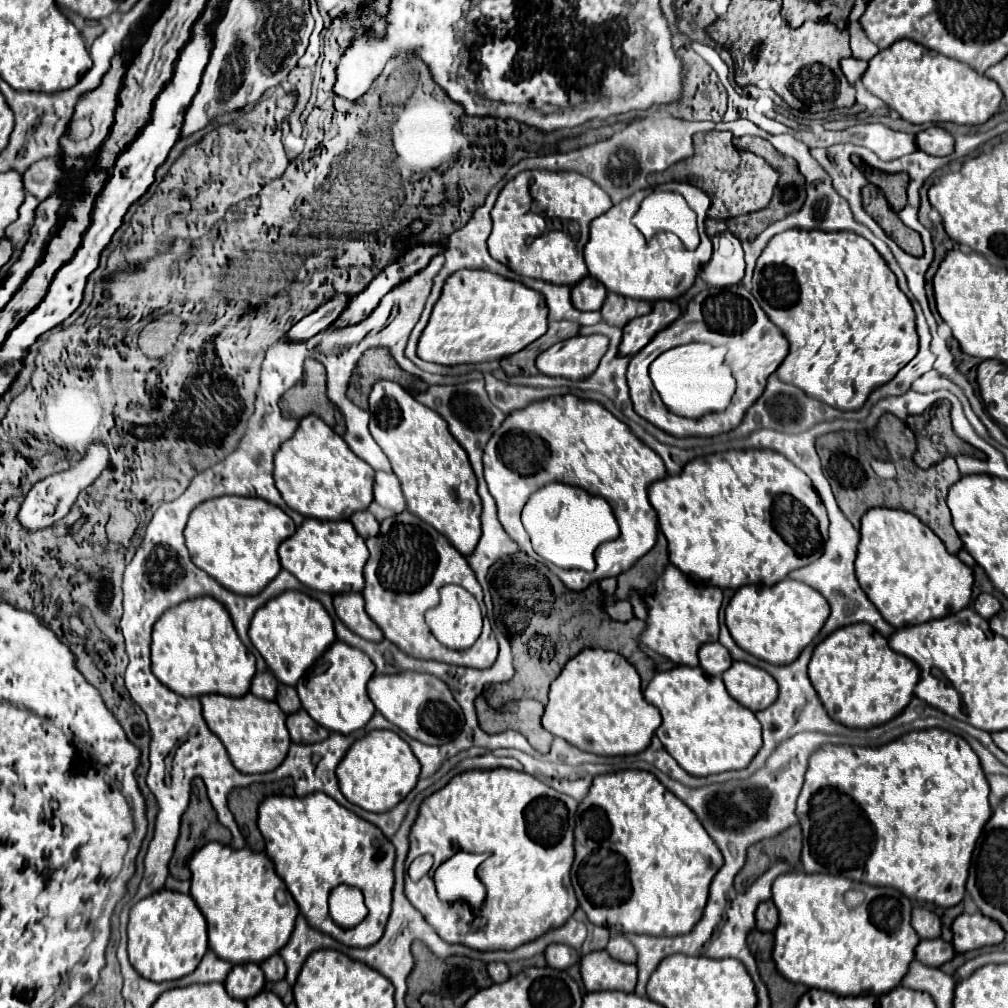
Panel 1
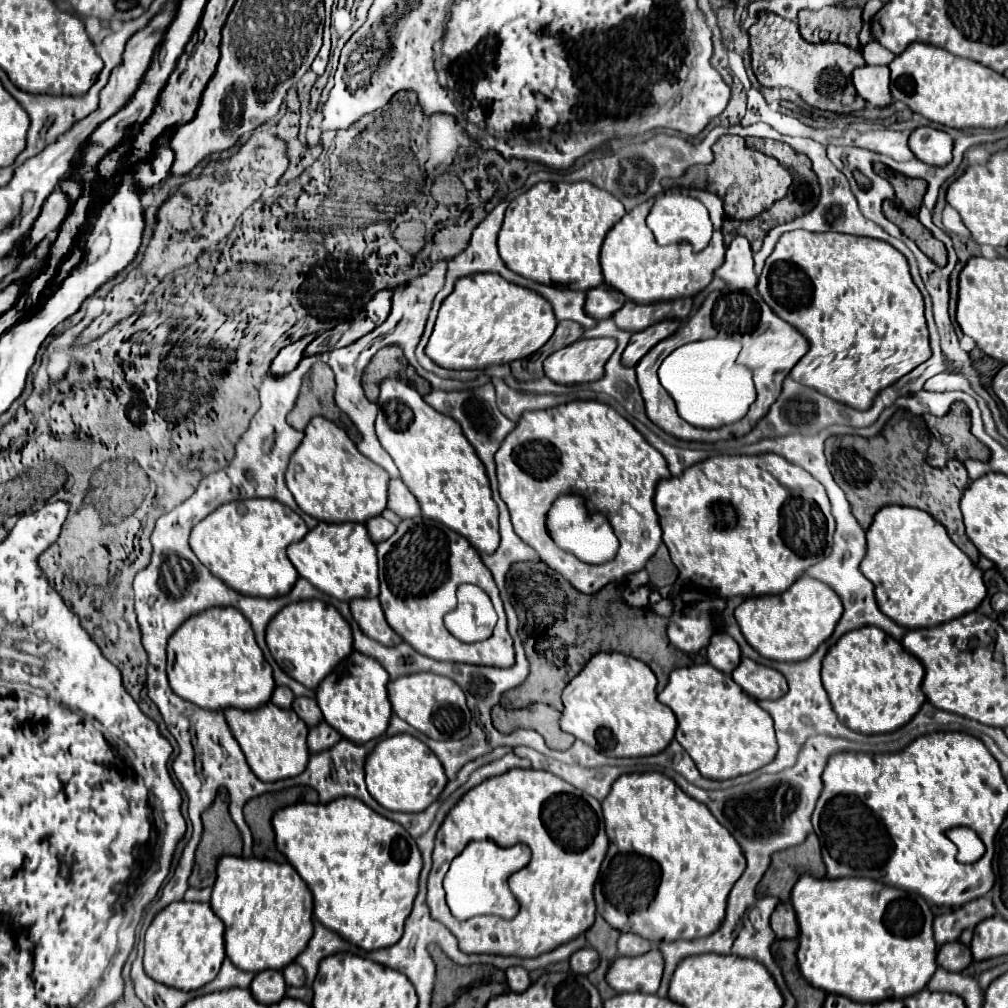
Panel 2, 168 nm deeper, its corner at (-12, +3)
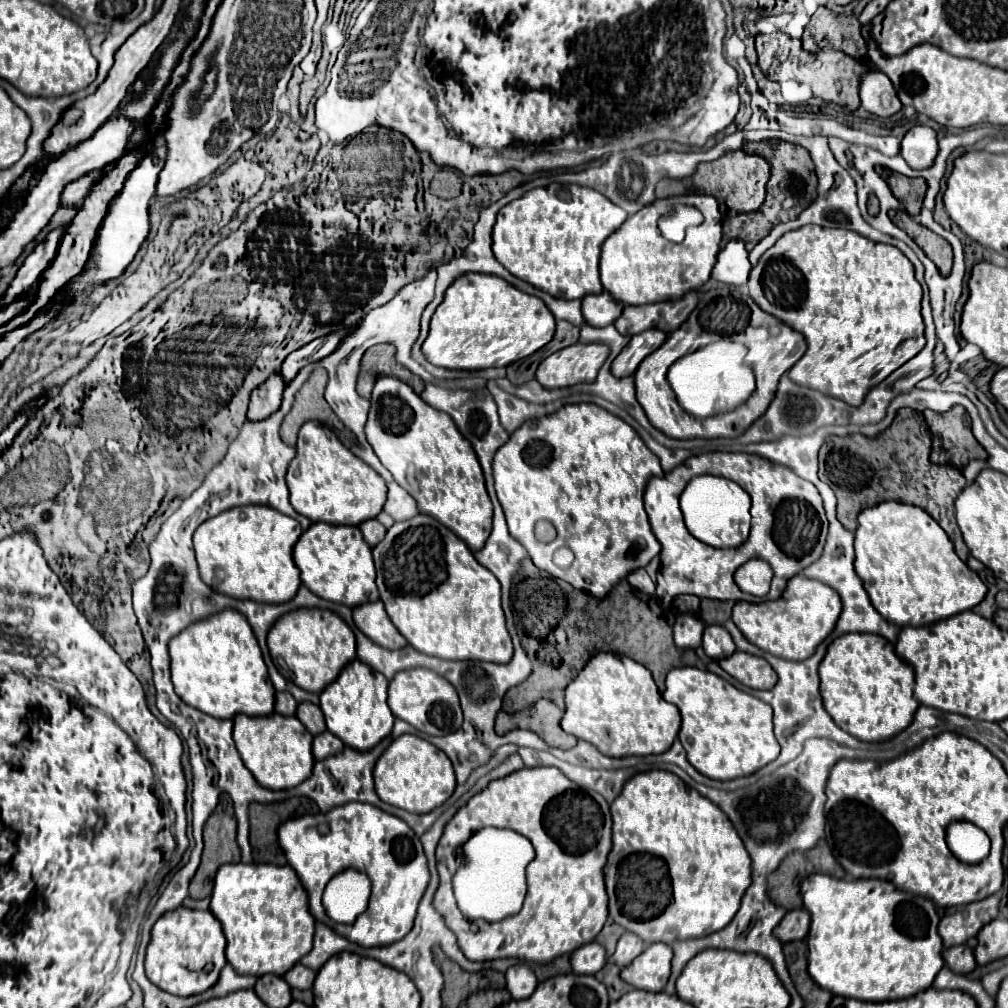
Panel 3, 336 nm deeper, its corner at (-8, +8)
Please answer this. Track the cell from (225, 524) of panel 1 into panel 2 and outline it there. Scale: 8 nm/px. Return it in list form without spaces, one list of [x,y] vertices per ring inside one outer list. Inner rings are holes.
[[[245,499],[217,507],[191,533],[191,549],[197,559],[227,587],[255,597],[279,597],[299,579],[287,557],[287,547],[307,533],[305,521],[275,499]]]

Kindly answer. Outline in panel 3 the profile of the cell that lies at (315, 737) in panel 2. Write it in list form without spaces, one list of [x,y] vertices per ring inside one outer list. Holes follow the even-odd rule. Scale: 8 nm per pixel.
[[[321,732],[313,738],[313,756],[317,760],[323,760],[325,756],[337,754],[343,750],[341,740],[337,740],[337,736],[333,736],[331,732]]]

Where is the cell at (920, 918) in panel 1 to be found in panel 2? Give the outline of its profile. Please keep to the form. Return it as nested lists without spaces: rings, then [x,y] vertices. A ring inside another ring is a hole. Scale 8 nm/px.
[[[989,897],[969,901],[967,905],[959,907],[957,911],[935,919],[935,923],[933,923],[935,941],[939,945],[957,941],[965,929],[973,929],[977,923],[981,923],[983,919],[993,917],[993,915],[995,915],[995,909],[993,909],[993,903]]]

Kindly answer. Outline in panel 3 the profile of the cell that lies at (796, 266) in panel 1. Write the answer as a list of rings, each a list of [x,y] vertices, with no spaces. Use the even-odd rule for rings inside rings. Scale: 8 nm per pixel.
[[[801,226],[785,232],[751,270],[749,296],[769,314],[801,332],[807,340],[807,352],[787,372],[787,376],[805,388],[839,398],[859,406],[865,394],[883,382],[893,370],[919,354],[925,346],[921,318],[921,286],[915,280],[913,264],[901,250],[873,242],[851,230],[833,230],[823,226]]]

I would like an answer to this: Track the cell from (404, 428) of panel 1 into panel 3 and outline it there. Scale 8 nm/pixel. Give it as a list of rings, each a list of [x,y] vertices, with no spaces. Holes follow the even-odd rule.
[[[379,376],[371,396],[371,412],[365,424],[365,434],[383,466],[393,474],[395,482],[417,500],[421,514],[429,514],[447,528],[451,528],[453,532],[457,532],[457,536],[461,536],[461,540],[465,540],[465,544],[469,544],[473,552],[483,548],[491,532],[493,506],[485,490],[485,478],[477,454],[471,442],[465,440],[465,436],[461,436],[451,416],[423,402],[421,396],[417,396],[413,388],[403,380],[395,376]]]

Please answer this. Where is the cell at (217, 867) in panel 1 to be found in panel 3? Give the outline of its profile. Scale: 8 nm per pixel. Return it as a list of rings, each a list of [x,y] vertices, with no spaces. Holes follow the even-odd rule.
[[[223,864],[215,876],[211,912],[223,924],[227,962],[237,974],[283,976],[311,950],[315,920],[309,912],[307,892],[289,866]]]

